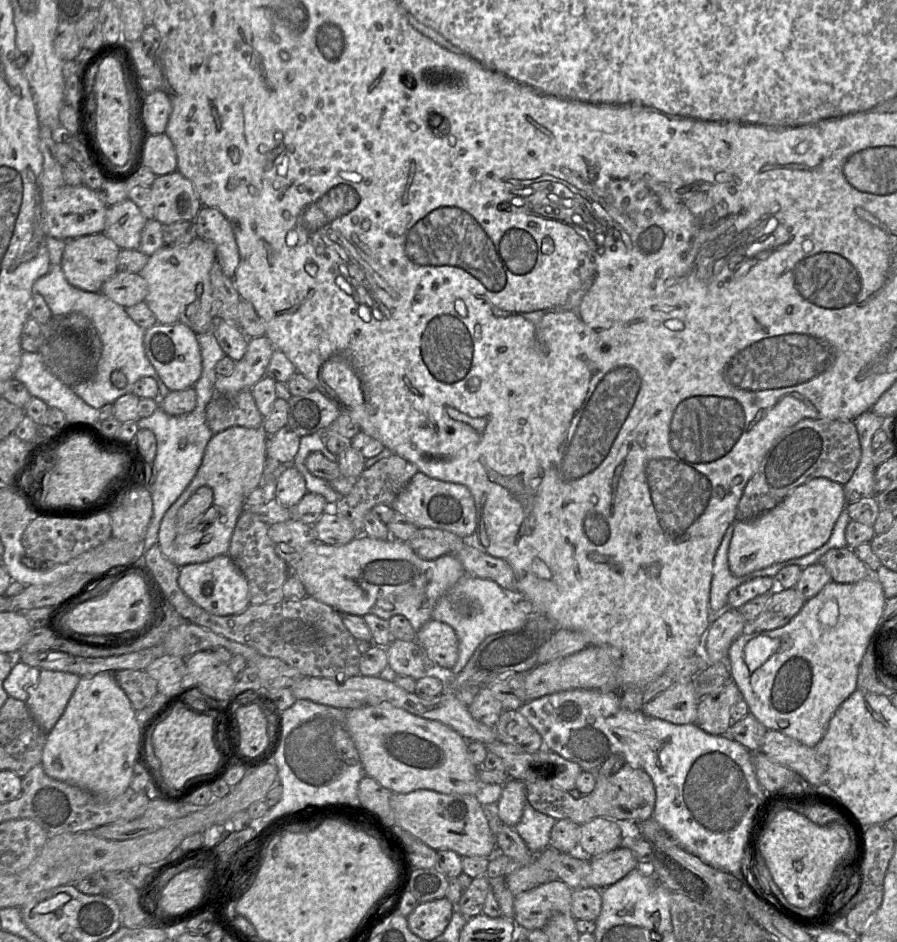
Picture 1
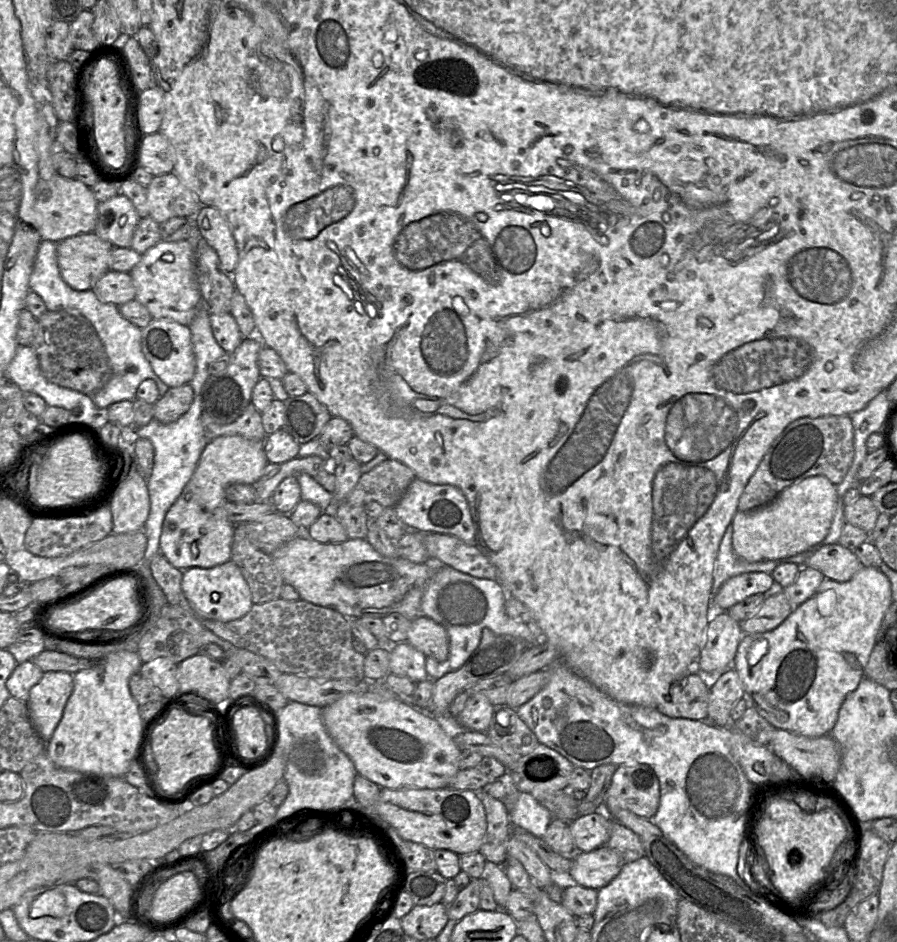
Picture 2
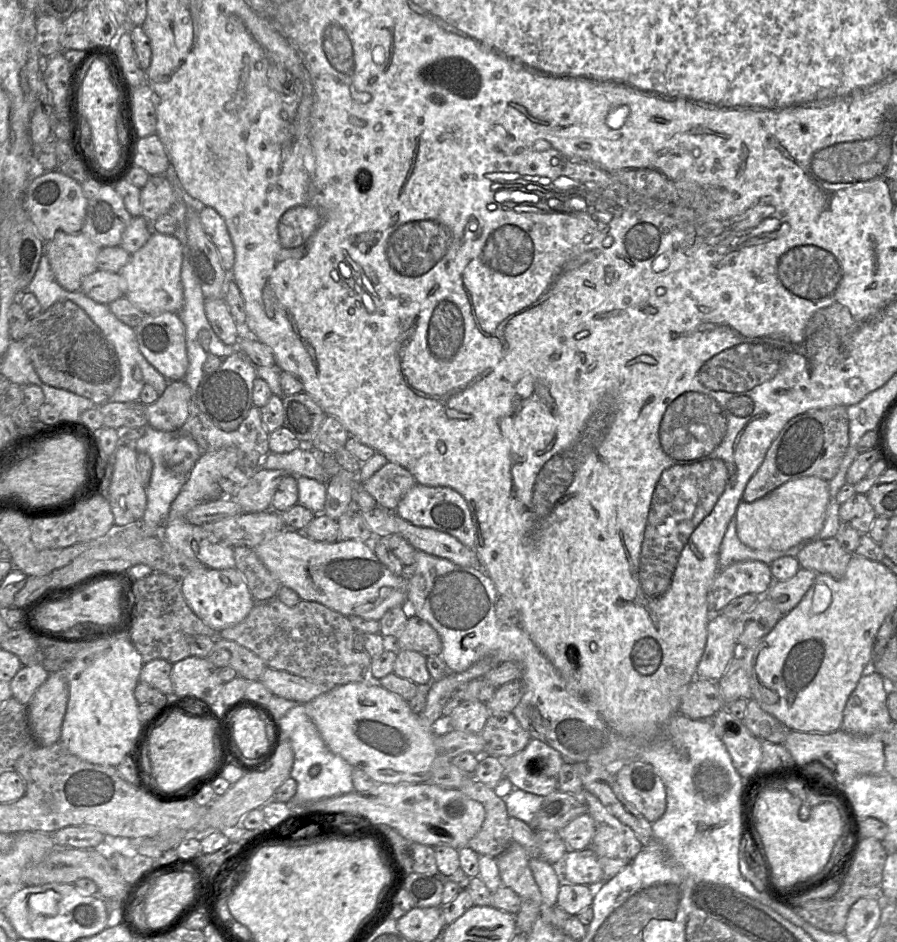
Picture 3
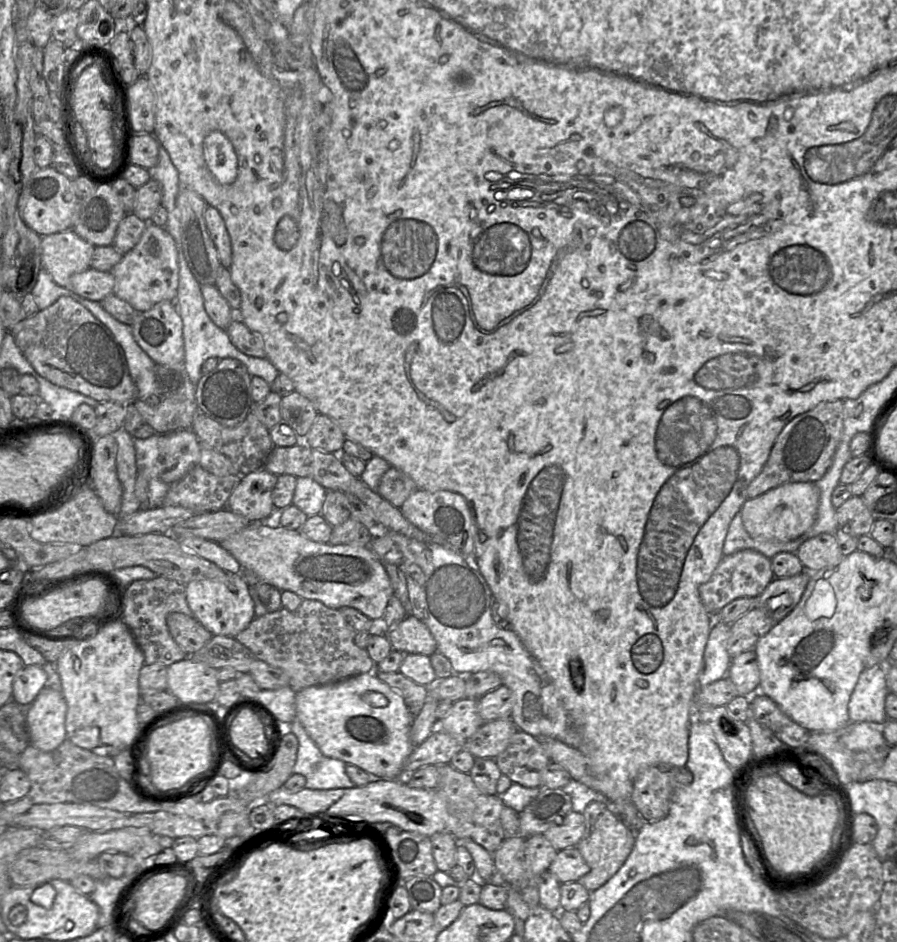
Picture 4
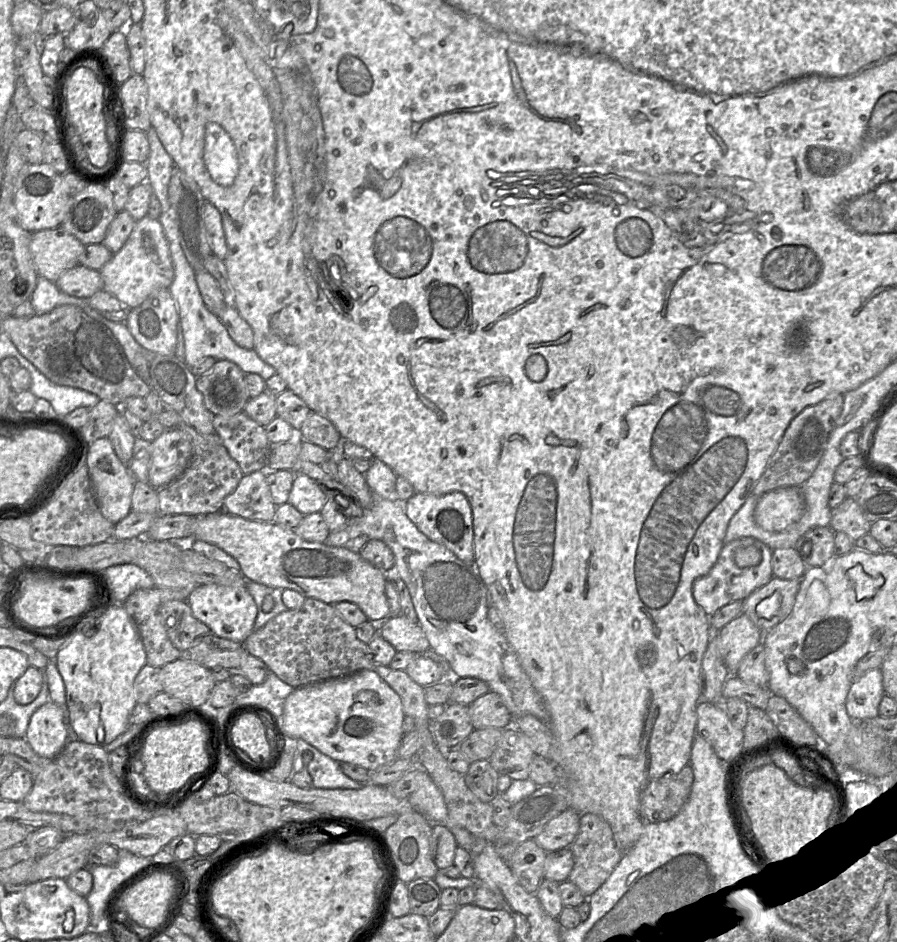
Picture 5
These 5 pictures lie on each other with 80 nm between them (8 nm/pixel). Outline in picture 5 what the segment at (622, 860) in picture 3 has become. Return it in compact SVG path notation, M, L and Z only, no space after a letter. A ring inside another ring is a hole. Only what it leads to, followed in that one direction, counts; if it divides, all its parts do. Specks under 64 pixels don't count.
M580 814L580 827L577 836L570 845L574 866L568 881L575 884L585 897L590 897L612 874L623 858L624 853L615 843L610 825L596 814Z

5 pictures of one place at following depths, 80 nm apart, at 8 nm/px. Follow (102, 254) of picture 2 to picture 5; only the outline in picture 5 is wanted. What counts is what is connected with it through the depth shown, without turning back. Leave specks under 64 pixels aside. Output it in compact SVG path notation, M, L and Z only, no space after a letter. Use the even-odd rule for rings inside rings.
M62 227L32 232L30 251L39 276L54 282L68 269L79 264L85 245Z

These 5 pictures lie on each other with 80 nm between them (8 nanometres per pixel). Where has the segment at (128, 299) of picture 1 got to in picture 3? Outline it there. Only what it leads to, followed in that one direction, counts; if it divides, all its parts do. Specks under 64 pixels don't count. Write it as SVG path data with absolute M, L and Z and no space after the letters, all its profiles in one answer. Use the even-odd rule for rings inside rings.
M98 269L83 279L80 291L98 303L109 305L124 297L124 284L119 273Z

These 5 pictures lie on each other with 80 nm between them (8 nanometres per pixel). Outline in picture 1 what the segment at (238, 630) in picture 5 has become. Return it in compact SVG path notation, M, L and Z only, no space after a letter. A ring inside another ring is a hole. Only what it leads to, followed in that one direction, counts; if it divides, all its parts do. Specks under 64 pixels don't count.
M227 554L218 555L207 562L180 567L178 582L183 592L194 603L214 615L239 614L250 605L247 579Z

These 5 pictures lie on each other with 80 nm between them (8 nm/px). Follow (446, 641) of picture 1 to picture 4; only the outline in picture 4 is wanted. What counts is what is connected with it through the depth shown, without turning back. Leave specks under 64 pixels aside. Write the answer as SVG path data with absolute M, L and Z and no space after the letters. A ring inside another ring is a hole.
M414 615L390 627L385 633L394 650L431 656L438 651L437 641L427 625Z

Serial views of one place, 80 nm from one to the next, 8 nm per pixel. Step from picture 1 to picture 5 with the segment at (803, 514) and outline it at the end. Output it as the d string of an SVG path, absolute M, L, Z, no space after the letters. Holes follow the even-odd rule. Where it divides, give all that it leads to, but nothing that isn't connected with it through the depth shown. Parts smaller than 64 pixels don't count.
M783 487L763 494L754 510L754 520L763 530L781 532L800 520L805 510L799 487Z

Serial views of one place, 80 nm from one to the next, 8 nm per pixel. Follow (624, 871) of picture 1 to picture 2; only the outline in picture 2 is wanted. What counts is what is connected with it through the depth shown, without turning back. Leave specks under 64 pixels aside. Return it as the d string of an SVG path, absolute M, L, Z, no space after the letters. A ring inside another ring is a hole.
M605 845L590 852L575 853L569 876L578 885L599 890L608 885L620 873L624 864L622 856Z

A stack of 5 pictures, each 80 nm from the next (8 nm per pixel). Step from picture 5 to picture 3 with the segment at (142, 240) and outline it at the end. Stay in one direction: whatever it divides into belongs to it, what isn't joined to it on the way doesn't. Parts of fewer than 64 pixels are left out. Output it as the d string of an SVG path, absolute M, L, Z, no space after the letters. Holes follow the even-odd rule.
M153 232L148 241L132 253L129 262L118 272L124 284L124 297L146 315L179 313L184 301L181 270L183 244L174 235Z

